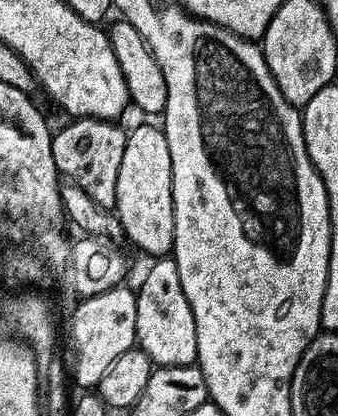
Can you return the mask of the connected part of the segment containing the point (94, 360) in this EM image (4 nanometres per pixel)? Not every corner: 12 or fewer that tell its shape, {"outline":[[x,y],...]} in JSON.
{"outline":[[124,284],[73,309],[72,380],[97,387],[137,345]]}

